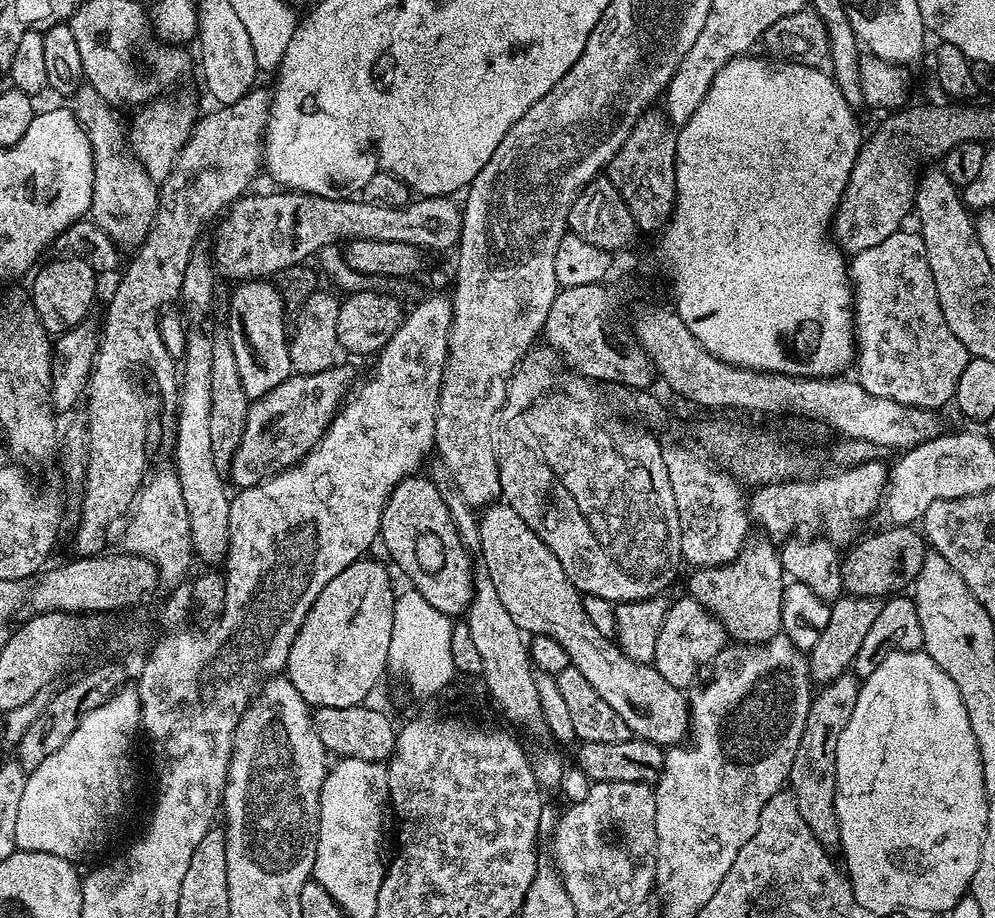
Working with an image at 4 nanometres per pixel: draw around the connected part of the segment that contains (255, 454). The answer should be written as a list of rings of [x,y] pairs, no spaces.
[[[345,366],[327,368],[321,372],[306,374],[305,376],[293,374],[289,376],[287,380],[283,380],[283,382],[278,386],[274,386],[274,390],[270,390],[262,398],[251,401],[251,403],[249,403],[248,413],[246,414],[246,428],[242,430],[242,442],[234,454],[234,458],[232,459],[232,466],[230,469],[230,477],[232,476],[232,480],[234,483],[236,483],[235,487],[237,489],[251,488],[252,485],[260,483],[261,480],[275,473],[283,472],[286,468],[293,468],[295,464],[299,464],[301,460],[304,460],[310,453],[312,453],[312,449],[316,447],[316,443],[322,439],[322,437],[326,434],[326,430],[330,427],[330,425],[332,425],[332,419],[335,418],[337,412],[340,411],[346,397],[353,391],[354,383],[352,384],[352,379],[355,378],[356,372],[352,368],[344,367]]]

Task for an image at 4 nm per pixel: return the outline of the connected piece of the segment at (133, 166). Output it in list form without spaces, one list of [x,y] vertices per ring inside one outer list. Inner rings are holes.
[[[88,86],[79,93],[79,96],[82,103],[88,104],[84,108],[85,117],[83,116],[83,119],[86,121],[86,127],[92,138],[96,162],[94,182],[92,183],[90,220],[98,228],[104,229],[117,245],[140,244],[147,236],[149,239],[156,223],[157,181],[148,176],[148,172],[135,155],[126,151],[122,132],[120,134],[116,129],[116,120],[112,117],[111,110],[108,109],[111,107],[100,95]],[[120,136],[122,141],[120,141]]]

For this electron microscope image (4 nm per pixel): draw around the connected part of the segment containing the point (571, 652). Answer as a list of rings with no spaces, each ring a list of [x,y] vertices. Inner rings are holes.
[[[496,502],[483,509],[478,520],[478,545],[480,544],[480,556],[482,566],[490,574],[490,582],[494,582],[494,590],[498,590],[498,598],[502,598],[502,606],[510,610],[510,618],[524,634],[539,634],[554,638],[568,655],[568,663],[573,668],[582,670],[582,678],[598,690],[598,694],[626,722],[626,726],[632,732],[633,737],[648,740],[652,744],[671,746],[679,744],[688,735],[688,722],[690,719],[689,697],[681,689],[675,688],[652,664],[639,664],[624,655],[619,647],[609,637],[603,636],[590,622],[590,618],[584,609],[581,593],[570,582],[566,570],[562,570],[562,562],[526,526],[526,522],[513,510],[507,502]]]

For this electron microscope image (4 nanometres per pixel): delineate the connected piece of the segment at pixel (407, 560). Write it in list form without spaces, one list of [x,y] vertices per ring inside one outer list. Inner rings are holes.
[[[413,474],[398,482],[384,503],[380,519],[379,539],[392,555],[392,560],[408,575],[415,591],[420,592],[436,611],[449,618],[467,613],[472,600],[474,564],[464,557],[466,542],[460,536],[456,523],[444,501],[445,493],[436,489],[432,480]]]

